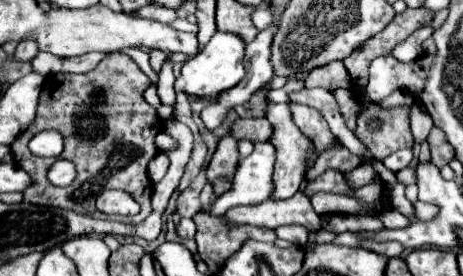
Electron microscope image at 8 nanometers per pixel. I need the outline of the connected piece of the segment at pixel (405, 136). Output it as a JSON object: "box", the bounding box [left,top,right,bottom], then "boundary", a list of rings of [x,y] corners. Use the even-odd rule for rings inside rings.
{"box":[355,97,413,161],"boundary":[[[363,97],[359,99],[361,99],[359,103],[363,105],[363,113],[359,115],[355,135],[369,149],[371,157],[375,157],[377,161],[383,161],[393,151],[413,147],[413,135],[409,129],[409,107],[381,111],[369,99],[363,99]],[[373,119],[381,121],[379,129],[369,127]]]}

